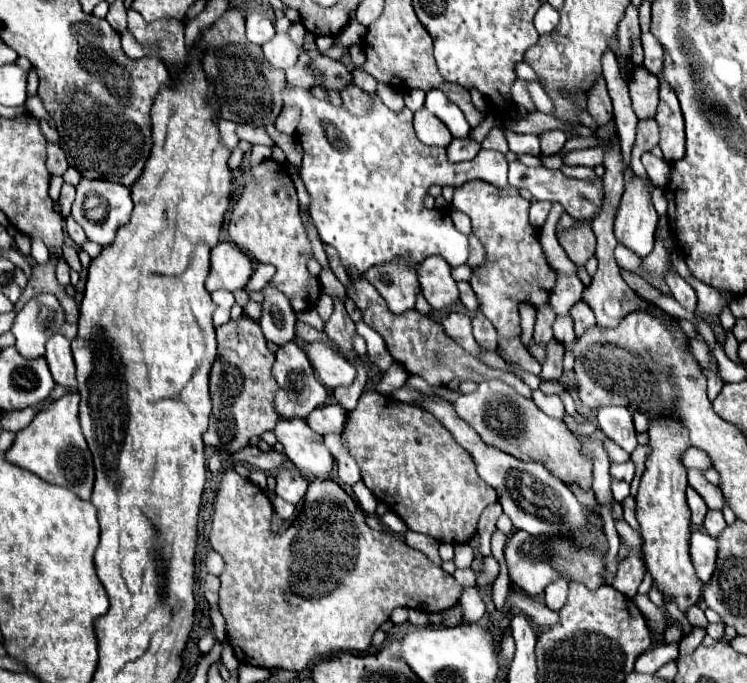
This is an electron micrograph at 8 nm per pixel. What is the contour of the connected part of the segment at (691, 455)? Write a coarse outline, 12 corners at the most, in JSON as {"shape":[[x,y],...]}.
{"shape":[[687,448],[683,454],[685,468],[709,470],[713,462],[707,452]]}

